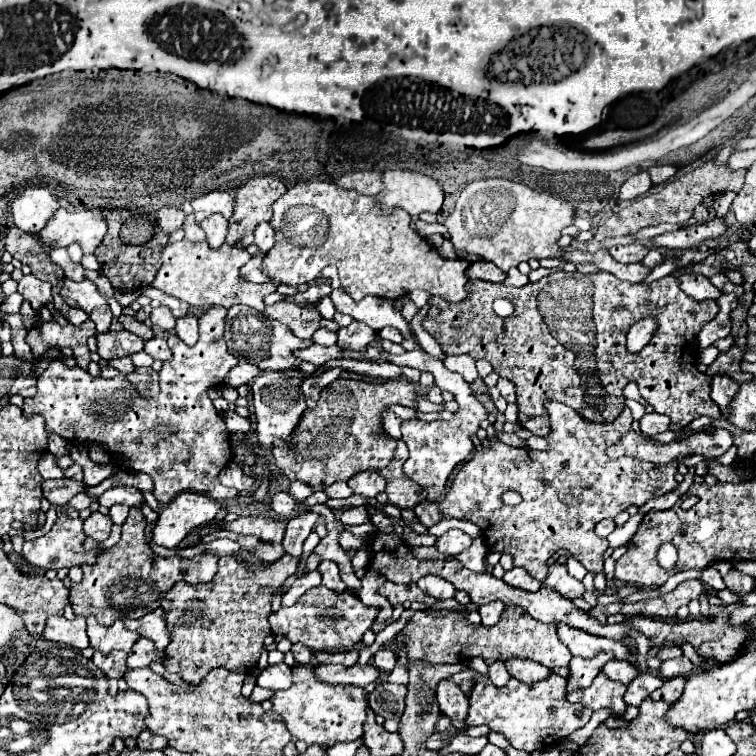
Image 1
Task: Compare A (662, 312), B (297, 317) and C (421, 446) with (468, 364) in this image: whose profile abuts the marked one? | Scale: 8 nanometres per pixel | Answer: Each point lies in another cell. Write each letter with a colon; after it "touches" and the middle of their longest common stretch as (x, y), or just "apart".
A: touches (462, 354)
B: apart
C: touches (456, 372)

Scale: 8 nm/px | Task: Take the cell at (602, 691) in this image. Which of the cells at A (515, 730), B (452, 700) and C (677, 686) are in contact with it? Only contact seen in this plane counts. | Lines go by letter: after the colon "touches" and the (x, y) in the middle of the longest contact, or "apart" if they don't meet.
A: touches (577, 702)
B: apart
C: apart

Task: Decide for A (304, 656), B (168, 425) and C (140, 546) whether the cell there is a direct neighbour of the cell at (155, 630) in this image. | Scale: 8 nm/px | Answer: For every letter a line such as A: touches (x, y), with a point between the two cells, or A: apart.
A: apart
B: apart
C: touches (142, 615)

